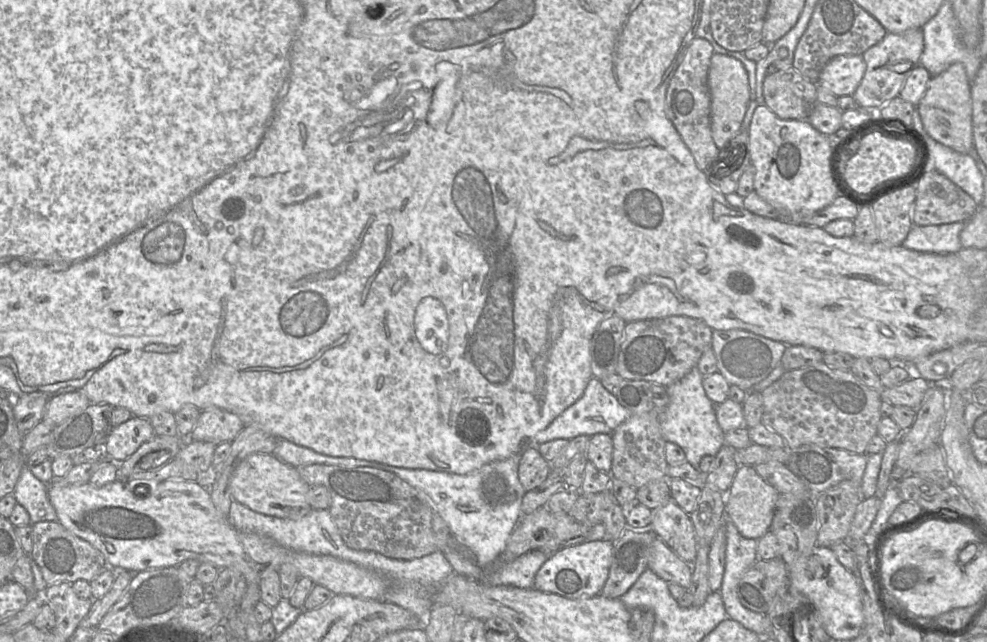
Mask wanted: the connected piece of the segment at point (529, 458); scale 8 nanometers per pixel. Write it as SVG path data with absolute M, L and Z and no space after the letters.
M528 446L518 464L518 478L525 492L540 486L550 472L550 463L543 458L537 446Z

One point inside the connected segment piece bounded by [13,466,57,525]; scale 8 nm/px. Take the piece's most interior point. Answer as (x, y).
(32, 494)

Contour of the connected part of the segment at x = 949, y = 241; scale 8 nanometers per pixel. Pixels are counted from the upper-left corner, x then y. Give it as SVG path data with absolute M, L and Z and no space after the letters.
M966 221L927 226L913 225L902 246L924 253L957 253L962 248L959 235L965 224Z

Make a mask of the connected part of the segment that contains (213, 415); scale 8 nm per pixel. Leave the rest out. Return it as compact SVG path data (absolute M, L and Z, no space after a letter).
M213 407L201 412L190 436L184 440L211 442L219 445L232 442L245 424L235 413Z

